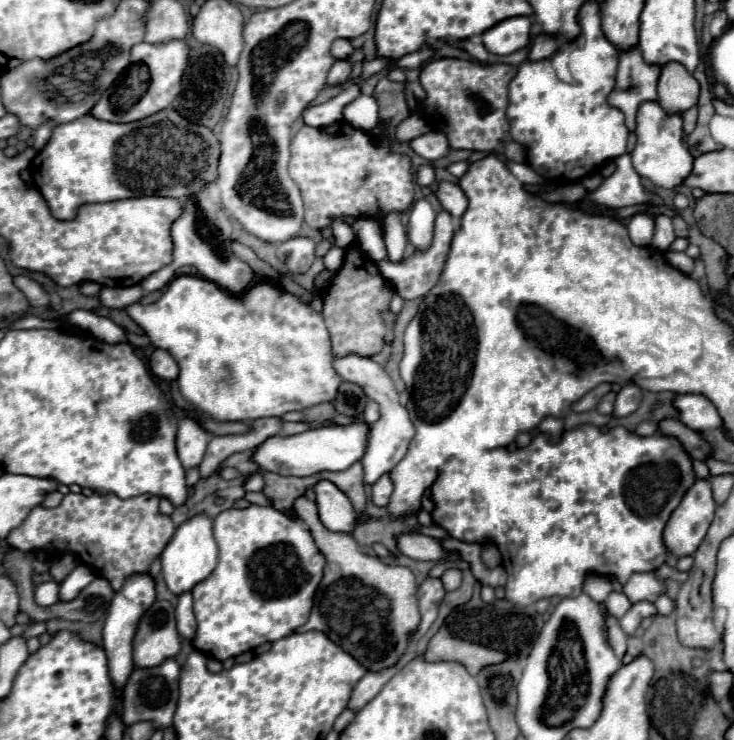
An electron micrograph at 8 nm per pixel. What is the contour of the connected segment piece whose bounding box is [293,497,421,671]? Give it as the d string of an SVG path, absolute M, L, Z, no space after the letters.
M297 497L293 509L311 531L327 563L333 565L325 569L323 581L315 593L311 617L303 625L303 631L323 631L333 643L351 653L369 671L395 665L407 647L407 635L417 629L421 619L415 575L407 567L385 565L377 557L365 555L359 551L351 533L333 533L323 529L315 503L307 497Z

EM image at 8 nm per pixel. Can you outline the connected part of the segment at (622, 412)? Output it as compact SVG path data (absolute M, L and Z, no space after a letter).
M635 383L625 385L619 393L617 393L617 401L615 401L615 417L625 417L629 413L633 413L641 403L641 389Z

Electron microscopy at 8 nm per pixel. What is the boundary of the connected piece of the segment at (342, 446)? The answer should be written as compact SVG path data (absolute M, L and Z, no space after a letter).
M353 423L339 427L319 427L289 437L273 435L267 437L259 447L255 447L251 461L255 461L263 471L293 477L309 477L321 471L343 471L363 457L367 445L367 433L369 433L367 425Z

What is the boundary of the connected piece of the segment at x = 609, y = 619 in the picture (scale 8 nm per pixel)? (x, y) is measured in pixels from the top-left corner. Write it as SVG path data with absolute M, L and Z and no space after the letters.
M607 615L607 617L605 617L605 623L607 623L609 643L611 643L613 651L615 651L615 655L621 659L623 653L625 653L625 649L627 649L627 643L625 643L625 641L627 641L627 635L621 631L619 621L617 621L613 615Z

